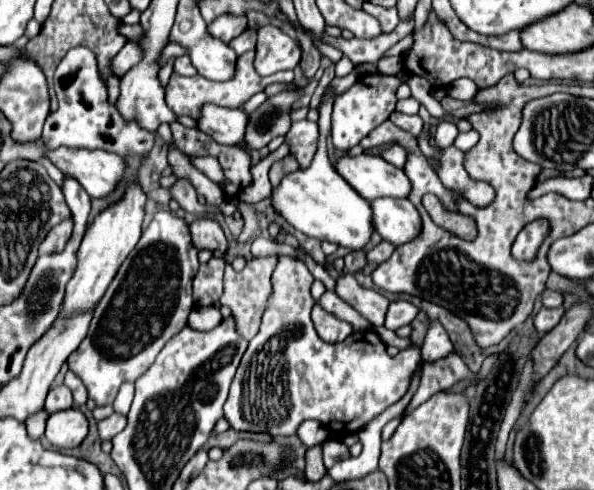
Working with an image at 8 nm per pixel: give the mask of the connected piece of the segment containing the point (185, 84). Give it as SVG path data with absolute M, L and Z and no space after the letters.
M249 50L245 54L241 54L235 62L235 74L231 80L227 82L213 82L213 80L205 80L203 76L195 74L191 78L185 76L177 76L173 74L167 90L165 90L165 102L169 104L169 108L177 114L177 116L191 116L197 120L197 116L201 116L201 104L217 104L217 106L225 106L225 108L241 108L253 94L265 90L267 84L271 82L291 82L293 80L293 70L283 70L277 72L269 78L261 78L254 68L255 51Z

